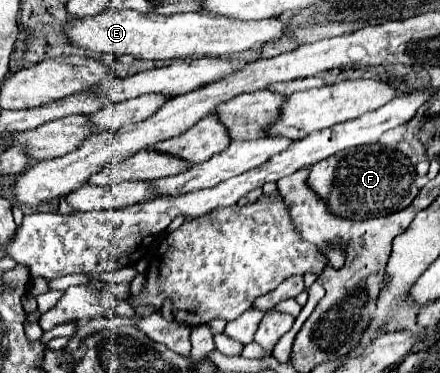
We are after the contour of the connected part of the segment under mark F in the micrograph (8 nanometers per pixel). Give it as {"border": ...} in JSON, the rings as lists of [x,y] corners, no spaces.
{"border":[[[358,146],[346,150],[346,156],[334,154],[310,168],[308,188],[322,198],[328,212],[350,220],[370,220],[370,216],[388,216],[406,208],[418,194],[416,170],[408,156],[378,146]]]}

